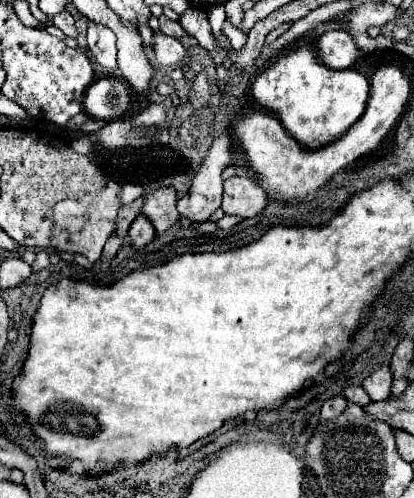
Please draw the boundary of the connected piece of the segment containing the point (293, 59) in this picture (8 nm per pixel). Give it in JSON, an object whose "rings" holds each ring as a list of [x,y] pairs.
{"rings":[[[300,40],[300,44],[278,56],[258,78],[252,82],[252,96],[270,114],[274,114],[282,126],[306,148],[320,148],[352,126],[366,108],[370,84],[364,74],[348,70],[332,70],[320,62],[312,44]]]}

